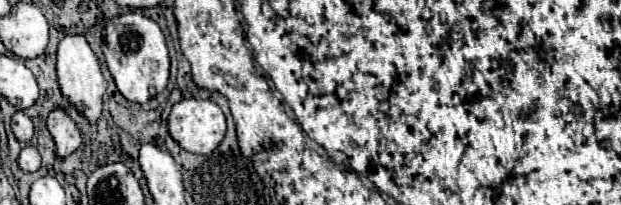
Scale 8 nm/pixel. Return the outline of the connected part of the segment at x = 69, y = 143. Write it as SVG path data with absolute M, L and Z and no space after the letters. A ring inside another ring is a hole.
M57 107L49 113L47 117L47 127L57 143L57 155L59 157L65 157L65 155L71 155L79 145L81 145L81 131L79 127L75 125L75 121L67 115L65 109Z

